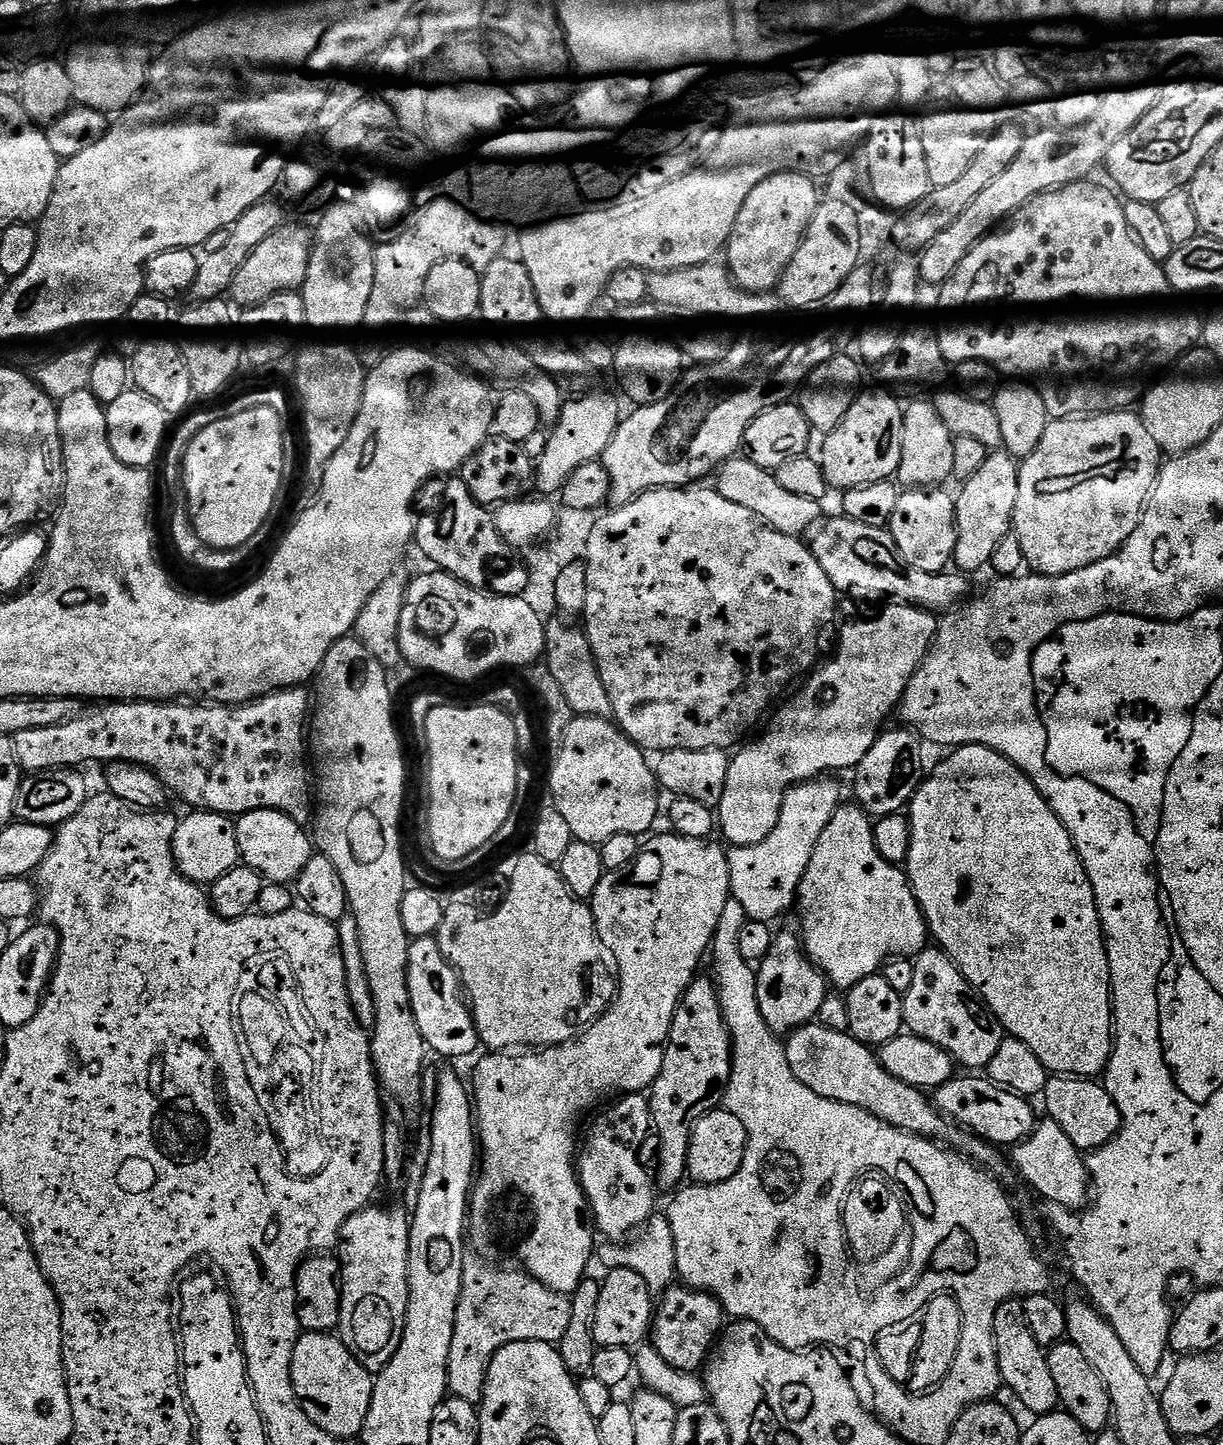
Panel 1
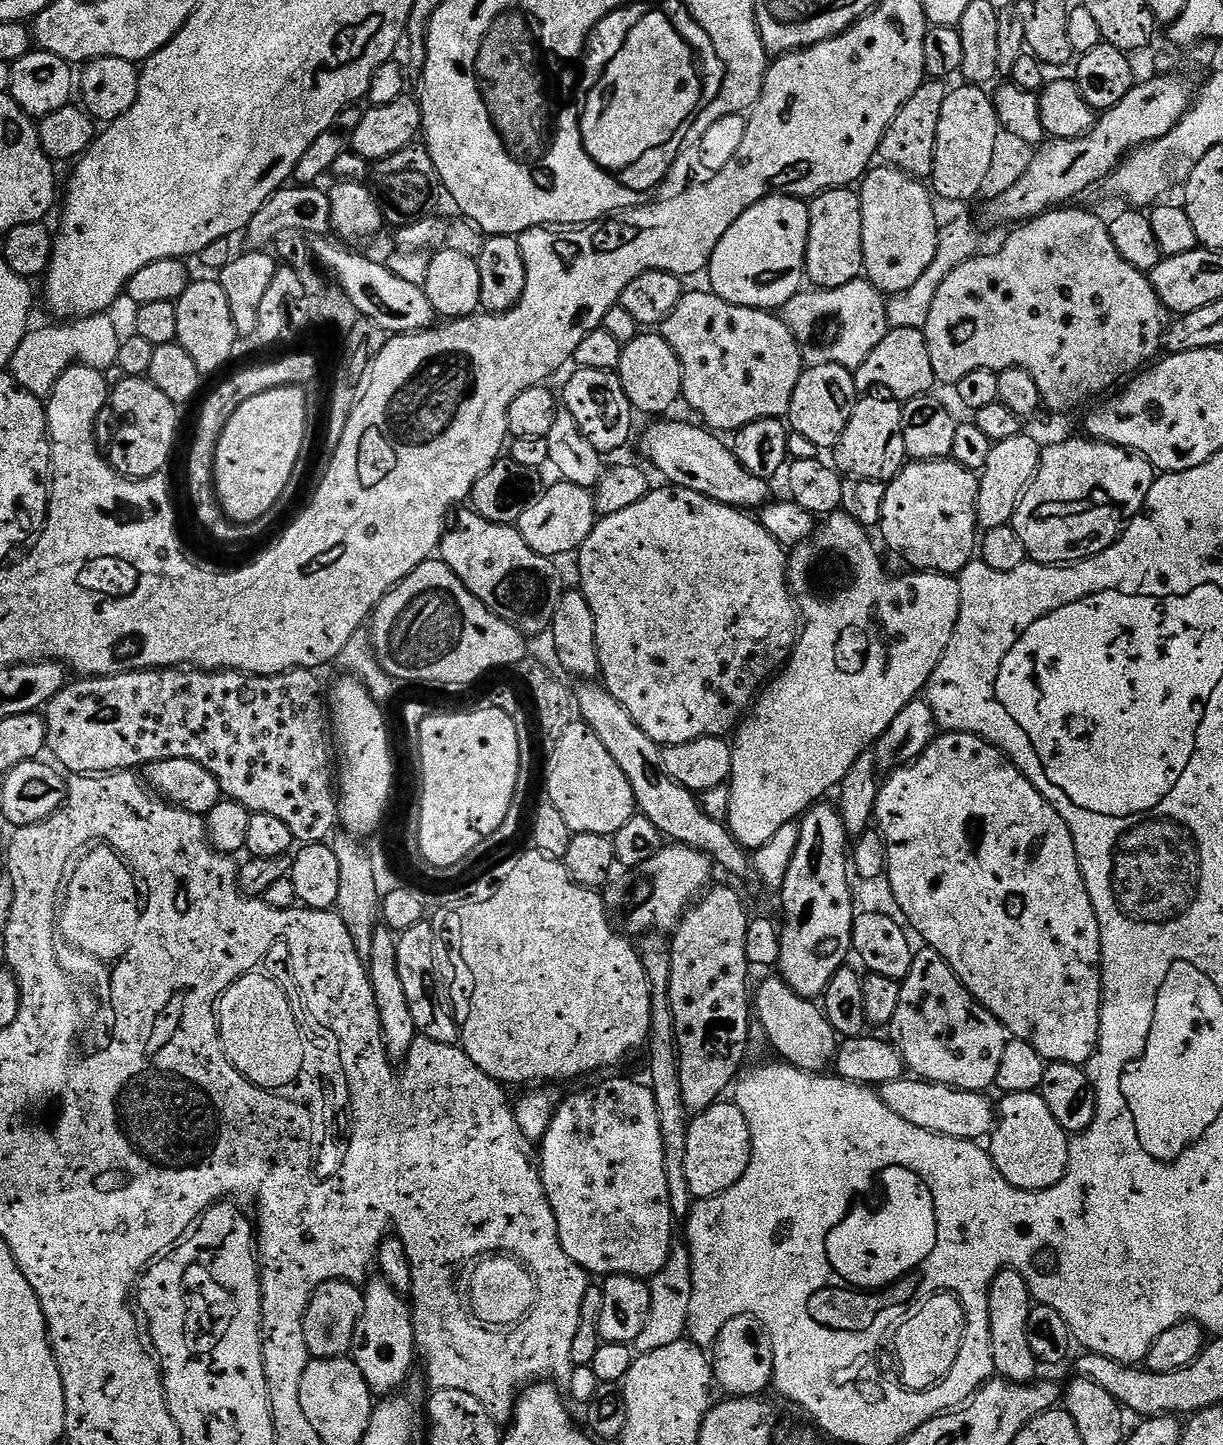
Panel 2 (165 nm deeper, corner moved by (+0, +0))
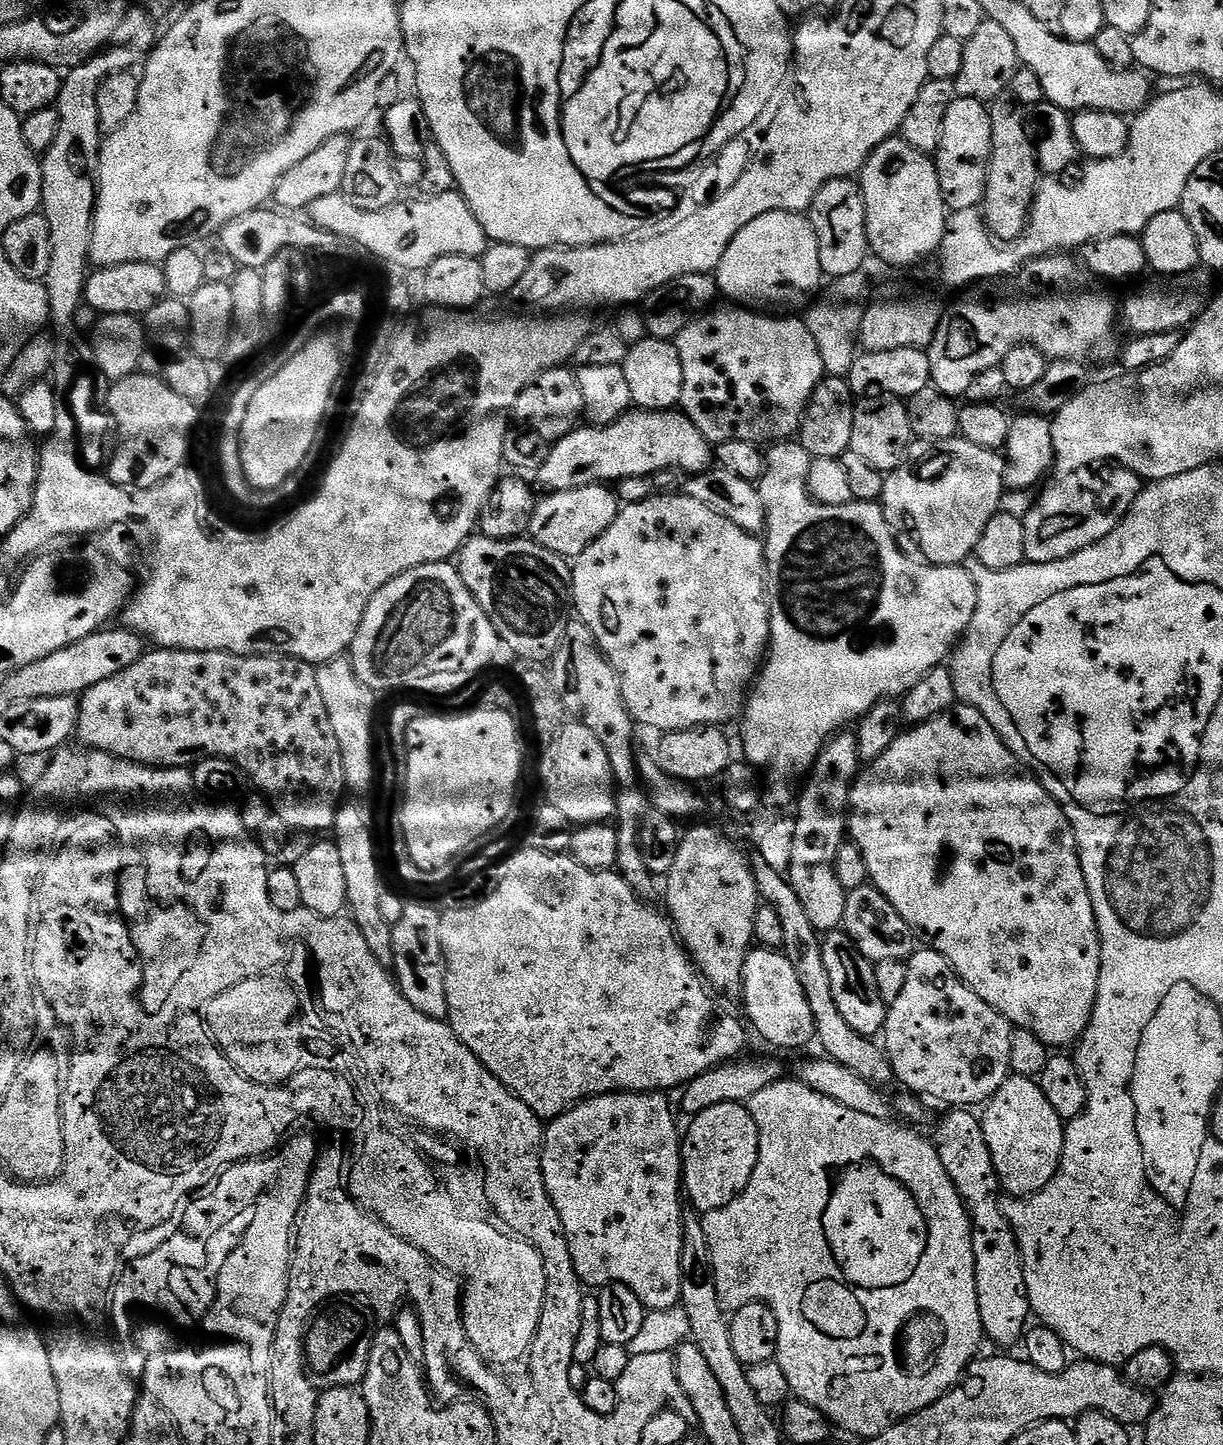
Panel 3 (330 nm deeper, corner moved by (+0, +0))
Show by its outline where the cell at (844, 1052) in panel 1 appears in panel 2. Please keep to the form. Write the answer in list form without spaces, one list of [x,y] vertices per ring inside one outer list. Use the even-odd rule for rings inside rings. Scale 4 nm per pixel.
[[[772,974],[754,992],[754,1016],[760,1019],[760,1028],[768,1035],[772,1048],[781,1061],[790,1063],[804,1072],[827,1073],[833,1067],[838,1037],[824,1016],[819,1003],[802,998],[779,975]]]

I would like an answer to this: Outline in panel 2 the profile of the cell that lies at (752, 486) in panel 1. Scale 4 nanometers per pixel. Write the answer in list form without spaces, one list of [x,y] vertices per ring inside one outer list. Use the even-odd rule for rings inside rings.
[[[672,418],[652,422],[640,440],[640,448],[645,458],[668,479],[665,481],[669,485],[694,490],[714,502],[741,510],[759,510],[769,503],[769,481],[754,478],[754,474],[750,474],[750,470],[738,462],[731,447],[725,441],[724,444],[720,441],[723,439],[719,435],[704,426],[695,428],[692,424],[668,419]]]

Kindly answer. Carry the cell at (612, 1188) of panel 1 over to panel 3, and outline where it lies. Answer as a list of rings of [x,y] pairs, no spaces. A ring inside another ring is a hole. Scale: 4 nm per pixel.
[[[611,1092],[605,1096],[592,1096],[588,1100],[575,1104],[544,1130],[544,1151],[541,1154],[541,1168],[545,1178],[546,1190],[565,1226],[569,1242],[570,1257],[574,1262],[576,1274],[583,1285],[594,1288],[610,1284],[624,1284],[644,1303],[645,1309],[673,1308],[680,1304],[682,1290],[682,1234],[685,1205],[682,1203],[682,1132],[676,1129],[676,1116],[672,1113],[672,1104],[663,1092]]]

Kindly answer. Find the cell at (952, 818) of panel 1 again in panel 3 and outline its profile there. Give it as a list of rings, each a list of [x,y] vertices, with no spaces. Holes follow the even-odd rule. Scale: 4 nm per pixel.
[[[957,703],[949,712],[901,731],[897,740],[890,742],[888,749],[871,761],[852,784],[848,795],[846,832],[851,843],[862,850],[862,858],[866,858],[866,870],[872,887],[883,894],[898,914],[902,914],[902,922],[910,926],[914,935],[948,960],[948,965],[957,976],[966,986],[970,986],[970,990],[974,990],[974,994],[978,994],[978,998],[982,998],[982,1002],[986,1002],[986,1006],[998,1010],[998,1014],[1011,1022],[1013,1028],[1030,1030],[1030,1034],[1047,1044],[1049,1049],[1068,1050],[1079,1041],[1090,1022],[1098,994],[1100,932],[1096,929],[1094,902],[1082,874],[1076,835],[1060,803],[1004,745],[994,726],[990,726],[978,710],[968,704]]]

